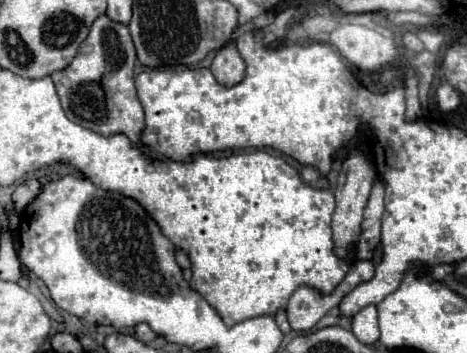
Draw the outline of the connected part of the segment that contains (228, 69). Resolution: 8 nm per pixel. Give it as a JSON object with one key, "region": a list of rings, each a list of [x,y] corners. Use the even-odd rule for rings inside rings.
{"region":[[[234,38],[228,40],[226,46],[216,52],[210,70],[222,86],[234,86],[236,82],[244,80],[246,62],[244,62],[244,58],[240,58],[240,52],[236,50]]]}

